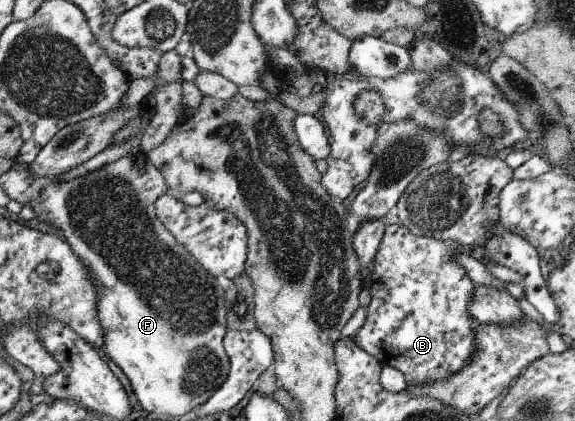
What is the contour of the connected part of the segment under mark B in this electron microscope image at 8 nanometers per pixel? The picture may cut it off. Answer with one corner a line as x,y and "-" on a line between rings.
401,224
386,227
385,236
382,238
381,246
378,250
377,261
375,261
375,268
370,276
370,280
373,280
373,283
370,284
370,291
373,296
371,297
370,305
366,308
366,320
363,326
357,330
353,338
357,346
378,359
383,367
392,366
400,370
404,374
408,386
422,385
427,381
446,381
447,377
451,378
455,373
466,368
467,364
471,362
471,356
477,353
478,344
476,334
478,322
476,322
469,313
471,302
473,302
474,294
477,290
475,290
475,282
467,276
462,264
454,260
454,256
453,248
447,246
443,239
433,240
431,237
414,235
411,231
407,230
407,227

